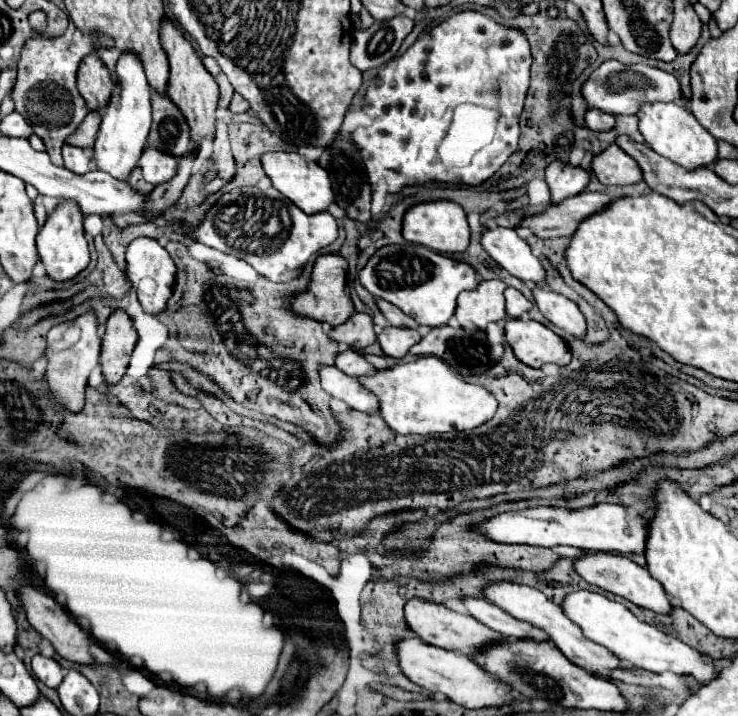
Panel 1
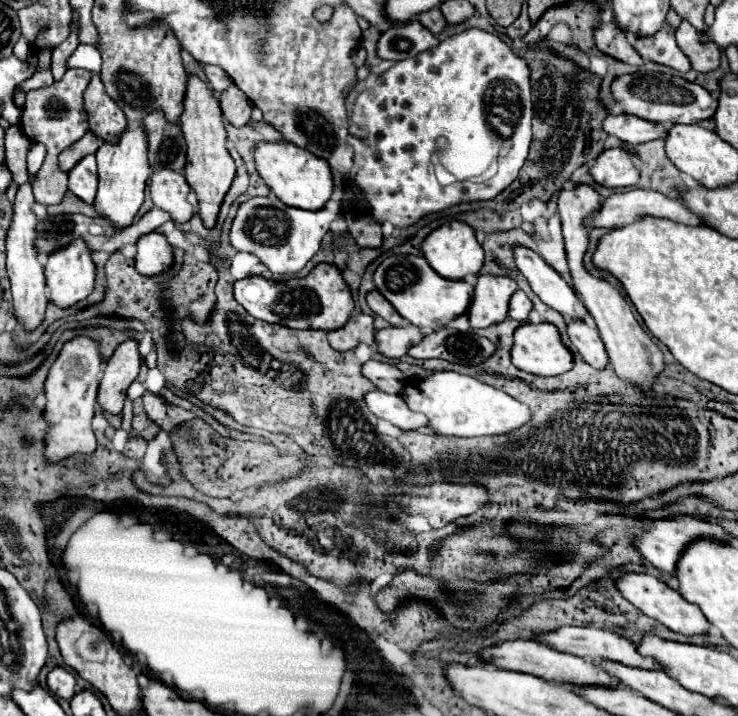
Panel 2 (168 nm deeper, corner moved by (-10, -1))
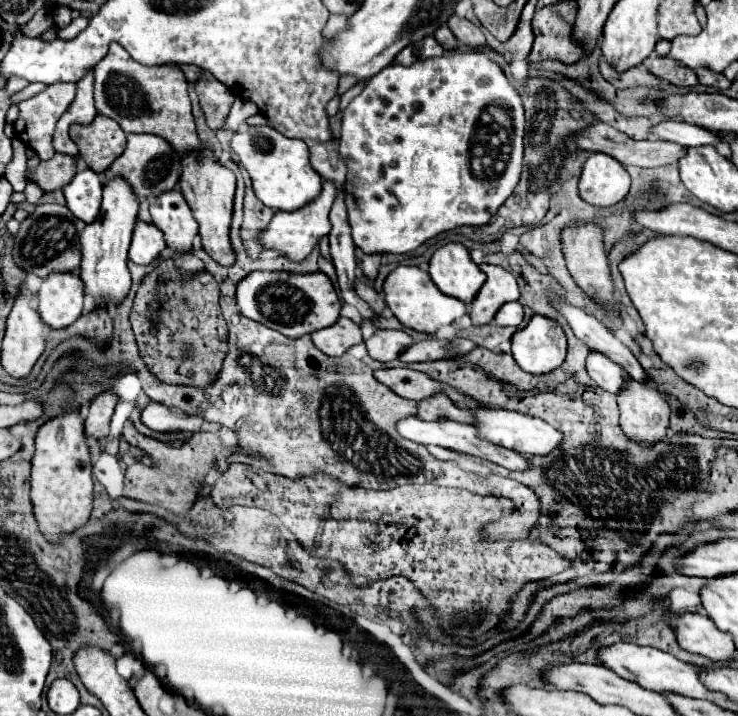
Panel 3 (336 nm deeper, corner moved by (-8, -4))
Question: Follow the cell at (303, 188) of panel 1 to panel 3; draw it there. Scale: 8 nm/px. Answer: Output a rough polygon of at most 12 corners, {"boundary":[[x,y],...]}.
{"boundary":[[271,125],[235,133],[231,149],[271,209],[297,211],[323,179],[307,145]]}

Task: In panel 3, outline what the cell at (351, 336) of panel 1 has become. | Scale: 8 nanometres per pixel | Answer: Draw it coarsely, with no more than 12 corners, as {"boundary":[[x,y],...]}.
{"boundary":[[347,317],[311,333],[325,355],[341,357],[363,343],[361,327]]}

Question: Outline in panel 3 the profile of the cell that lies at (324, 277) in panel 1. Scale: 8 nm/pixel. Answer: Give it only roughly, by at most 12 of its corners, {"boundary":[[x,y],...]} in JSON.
{"boundary":[[255,271],[237,285],[241,313],[297,339],[337,323],[321,271]]}

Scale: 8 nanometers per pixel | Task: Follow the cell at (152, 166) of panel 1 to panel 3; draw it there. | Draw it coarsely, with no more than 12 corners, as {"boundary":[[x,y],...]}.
{"boundary":[[161,191],[151,201],[153,225],[169,247],[191,249],[197,221],[181,191]]}

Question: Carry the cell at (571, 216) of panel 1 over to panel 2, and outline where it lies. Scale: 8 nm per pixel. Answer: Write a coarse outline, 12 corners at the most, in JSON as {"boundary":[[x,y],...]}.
{"boundary":[[657,190],[609,196],[587,228],[621,228],[643,216],[705,224]]}

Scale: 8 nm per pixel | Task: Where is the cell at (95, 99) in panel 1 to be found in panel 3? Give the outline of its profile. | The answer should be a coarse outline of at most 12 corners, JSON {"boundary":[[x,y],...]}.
{"boundary":[[99,113],[69,135],[97,173],[125,149],[125,131]]}

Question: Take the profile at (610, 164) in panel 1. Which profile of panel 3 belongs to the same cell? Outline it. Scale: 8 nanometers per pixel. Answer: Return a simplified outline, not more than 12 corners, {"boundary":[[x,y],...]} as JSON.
{"boundary":[[591,153],[579,193],[609,207],[627,195],[631,177],[617,159]]}

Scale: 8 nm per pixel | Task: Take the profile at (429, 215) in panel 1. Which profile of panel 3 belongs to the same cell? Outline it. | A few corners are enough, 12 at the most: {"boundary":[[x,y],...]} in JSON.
{"boundary":[[463,243],[439,247],[429,275],[445,295],[471,303],[485,273]]}

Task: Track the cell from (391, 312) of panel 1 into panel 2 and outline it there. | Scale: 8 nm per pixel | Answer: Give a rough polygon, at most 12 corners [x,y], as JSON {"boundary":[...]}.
{"boundary":[[377,290],[367,294],[367,304],[375,314],[393,326],[407,322]]}

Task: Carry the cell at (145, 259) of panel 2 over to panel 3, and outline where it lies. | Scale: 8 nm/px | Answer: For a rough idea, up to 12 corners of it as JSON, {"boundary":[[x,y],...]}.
{"boundary":[[137,221],[129,259],[153,263],[165,249],[161,229]]}

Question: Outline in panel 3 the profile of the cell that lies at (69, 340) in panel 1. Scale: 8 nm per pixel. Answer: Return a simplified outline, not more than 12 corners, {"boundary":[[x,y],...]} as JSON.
{"boundary":[[77,407],[39,427],[31,501],[49,541],[93,501]]}

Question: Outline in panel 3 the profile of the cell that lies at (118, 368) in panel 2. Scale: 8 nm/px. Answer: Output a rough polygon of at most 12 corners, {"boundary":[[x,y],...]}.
{"boundary":[[107,389],[91,401],[87,435],[109,435],[119,397]]}

